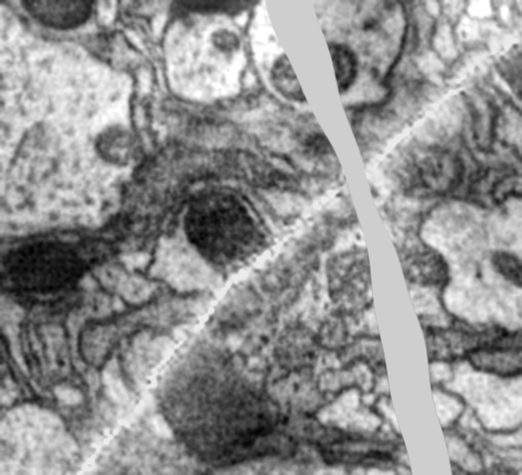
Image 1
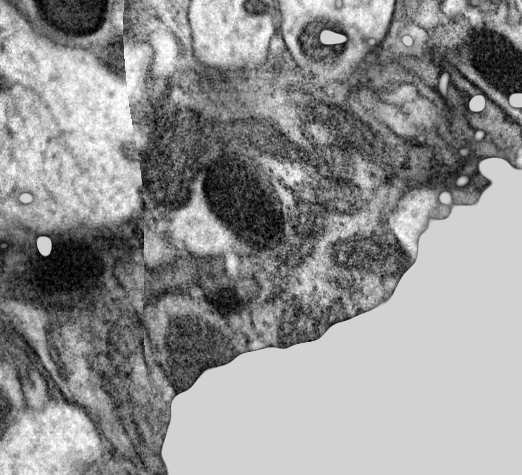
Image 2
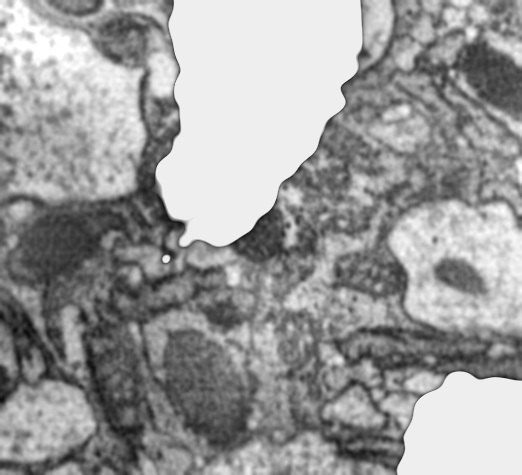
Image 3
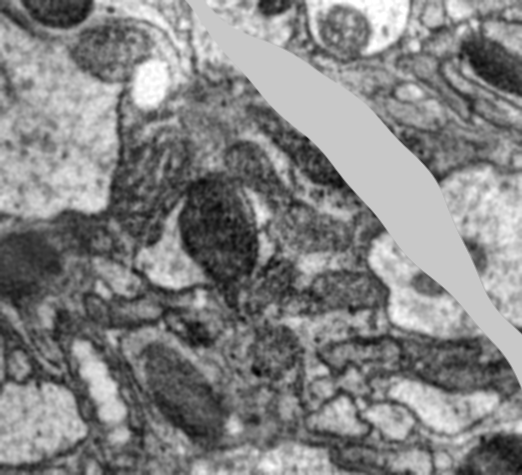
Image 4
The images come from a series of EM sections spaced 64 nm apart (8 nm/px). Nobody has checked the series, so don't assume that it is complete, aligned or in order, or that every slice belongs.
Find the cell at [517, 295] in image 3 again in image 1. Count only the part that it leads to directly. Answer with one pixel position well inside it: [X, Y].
[515, 267]

